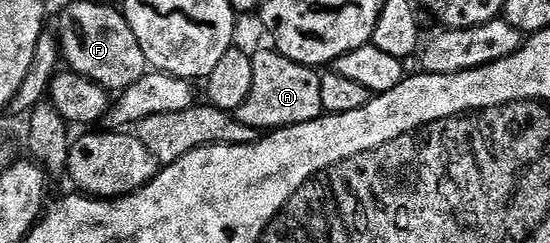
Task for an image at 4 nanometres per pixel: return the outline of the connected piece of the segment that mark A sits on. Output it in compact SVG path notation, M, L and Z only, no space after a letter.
M278 52L255 55L251 58L251 63L251 94L245 100L245 104L241 104L241 108L234 111L235 119L241 124L260 132L274 132L287 126L312 122L314 118L323 114L320 75L312 67L291 62Z

